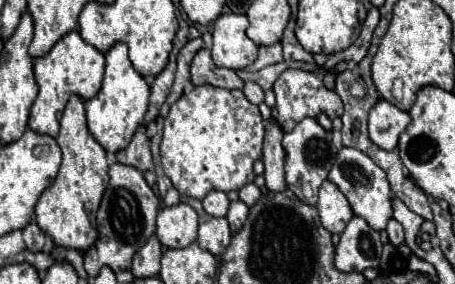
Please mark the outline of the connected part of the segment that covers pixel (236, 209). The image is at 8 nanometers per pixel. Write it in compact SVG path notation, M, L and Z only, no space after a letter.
M233 201L231 203L229 213L227 213L227 221L229 221L231 233L237 233L243 227L243 223L247 219L247 213L249 213L249 207L243 201Z

